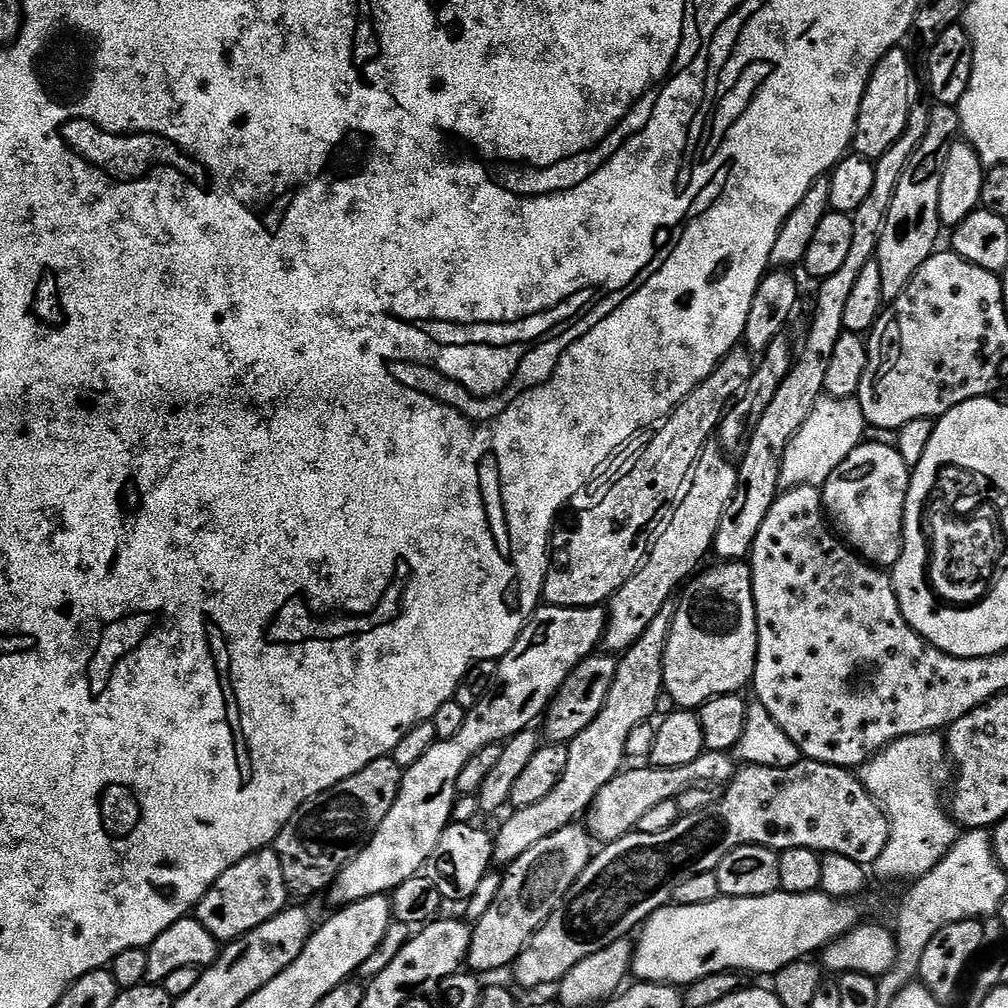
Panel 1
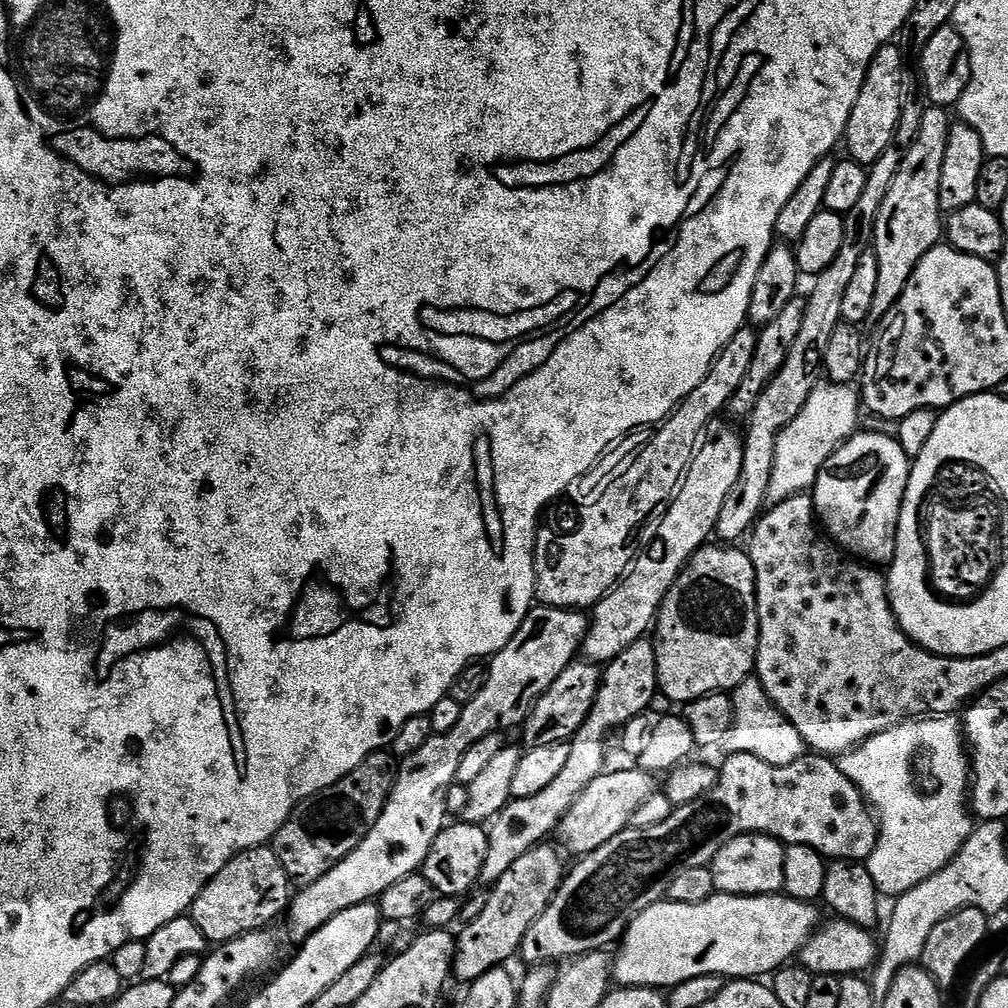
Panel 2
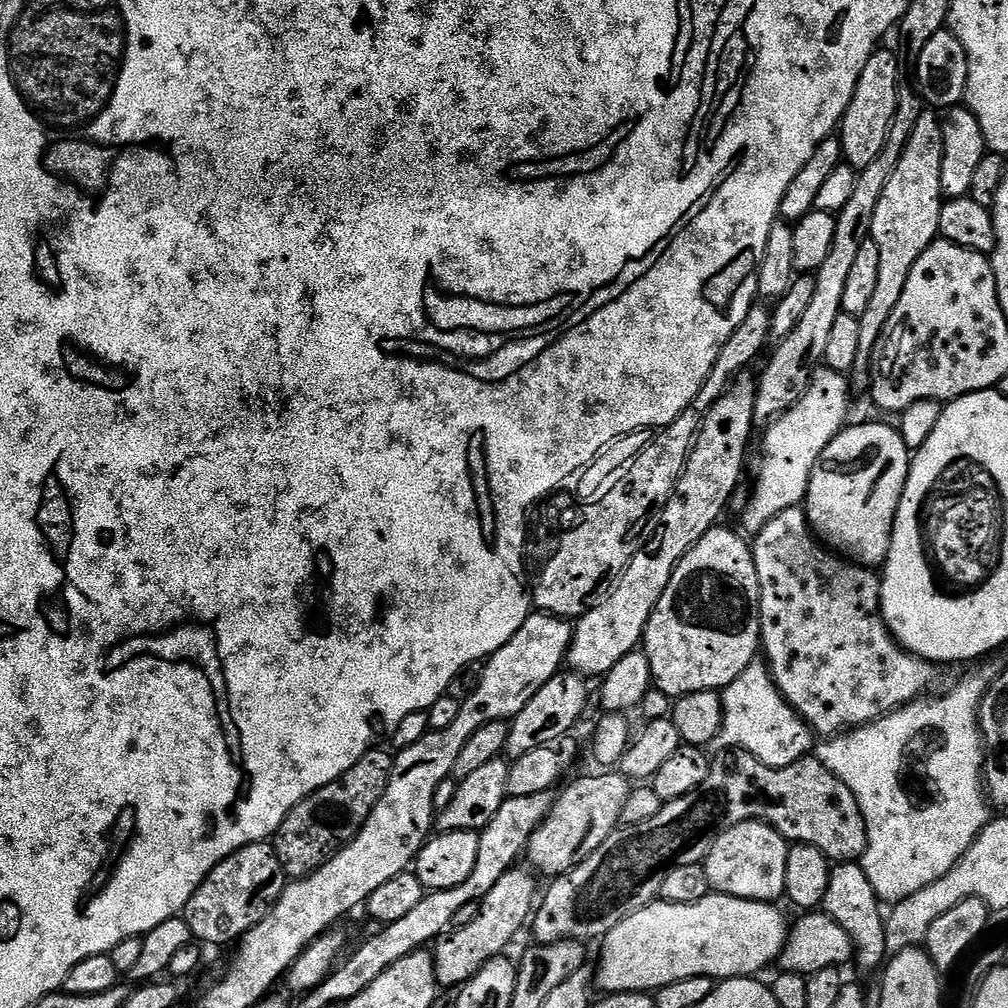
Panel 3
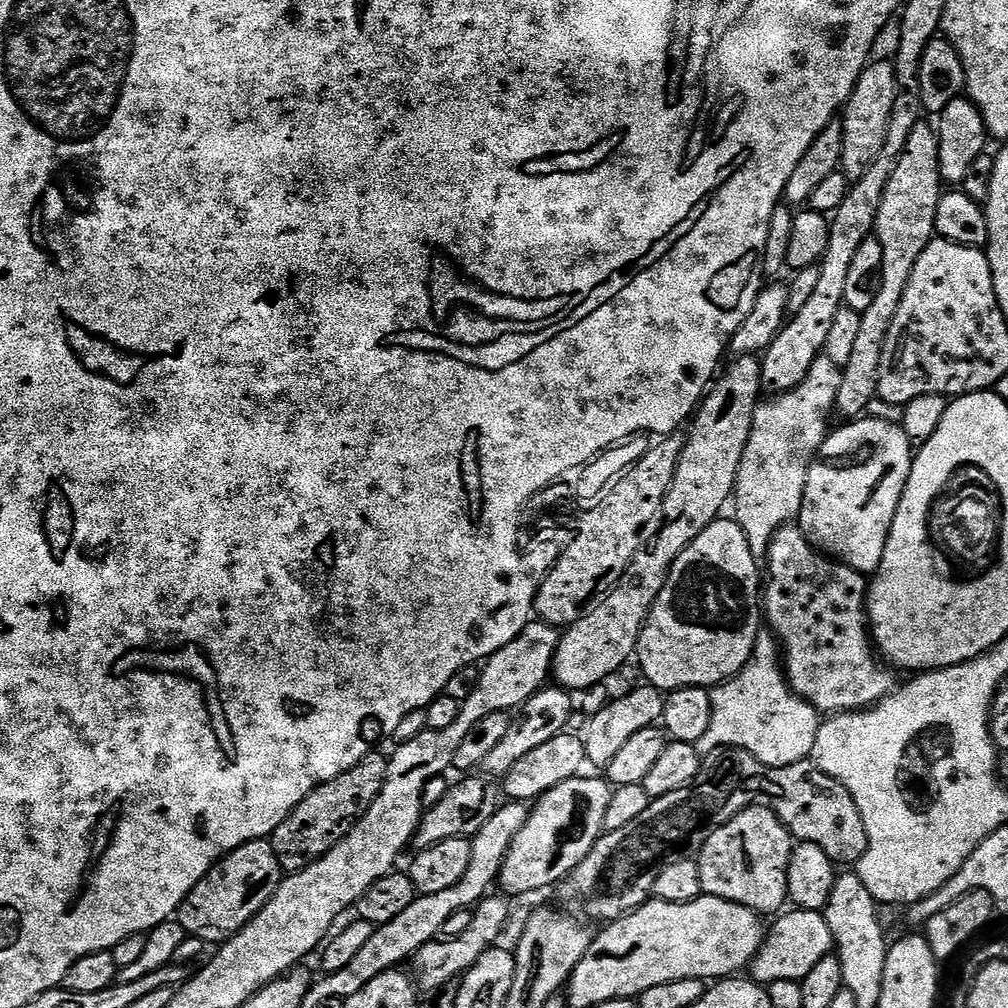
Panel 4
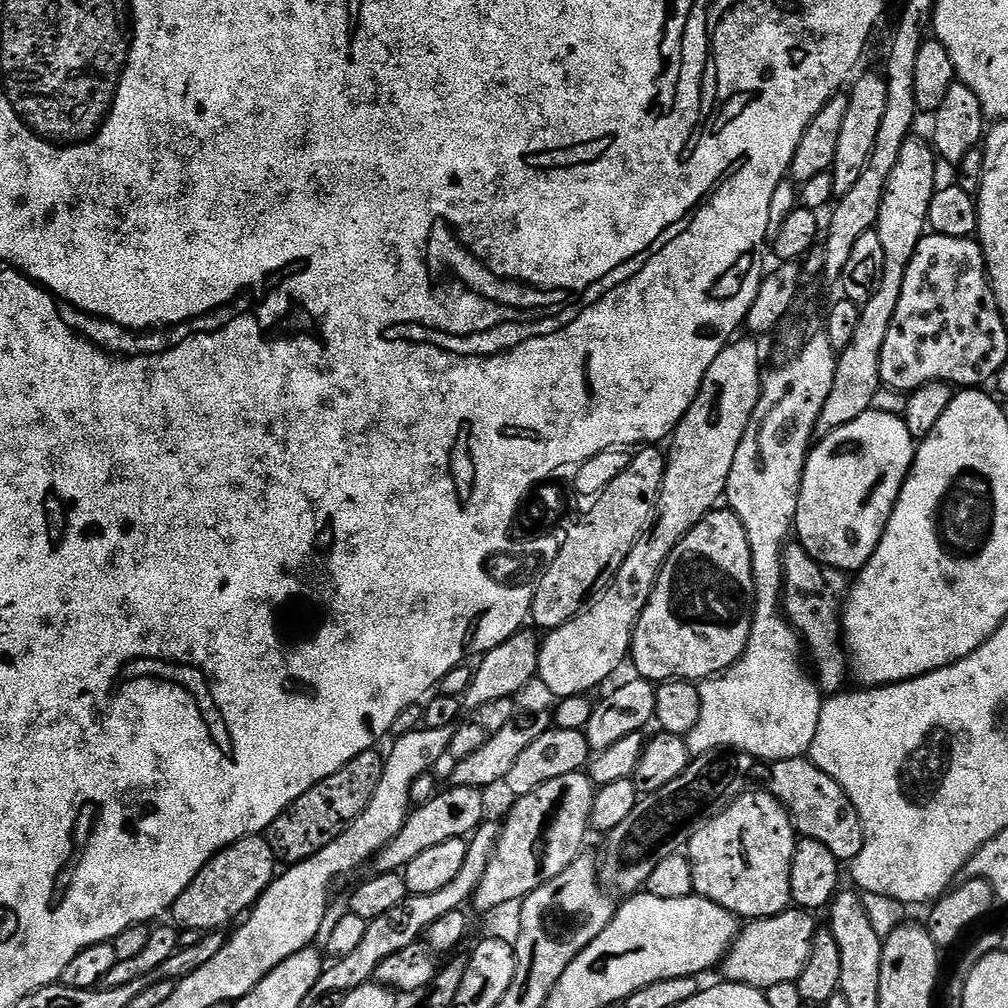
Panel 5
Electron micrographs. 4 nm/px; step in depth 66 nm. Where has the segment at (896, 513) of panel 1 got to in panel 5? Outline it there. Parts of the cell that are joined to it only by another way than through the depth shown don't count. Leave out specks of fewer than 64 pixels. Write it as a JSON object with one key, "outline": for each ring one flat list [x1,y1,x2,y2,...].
{"outline":[[869,410,854,422,834,430,825,440,819,441,809,451,808,460,804,463,804,477,798,498,795,539,818,562,831,568,837,568,845,574,859,573,874,554,896,500,904,485,904,479,912,469,916,458,917,441,913,440,903,416,882,414]]}

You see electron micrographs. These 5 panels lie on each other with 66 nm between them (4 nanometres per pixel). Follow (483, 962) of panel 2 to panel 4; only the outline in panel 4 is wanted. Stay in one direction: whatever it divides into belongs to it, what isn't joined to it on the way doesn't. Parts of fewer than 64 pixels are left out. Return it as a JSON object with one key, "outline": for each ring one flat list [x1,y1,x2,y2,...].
{"outline":[[489,895,480,901,478,907,472,912,470,926,462,930,456,936,447,938,437,938,426,942,416,951,416,955,410,960,411,971,418,981,418,988,421,993,432,992,439,993,440,989,445,988,447,984,459,981,464,973,469,972,488,948,497,947,500,935,504,932,504,927,508,924,508,904,503,900,503,895]]}

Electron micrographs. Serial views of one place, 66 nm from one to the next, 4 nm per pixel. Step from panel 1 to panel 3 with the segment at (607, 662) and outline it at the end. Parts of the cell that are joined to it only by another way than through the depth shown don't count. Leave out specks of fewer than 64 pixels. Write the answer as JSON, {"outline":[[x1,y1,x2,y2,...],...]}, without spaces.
{"outline":[[561,671,522,710,518,715,512,717,510,721,510,731,508,733,508,747,506,756,509,761,522,758,522,754,530,754,538,746,545,742,554,742,554,738,562,738,573,731,572,727,580,720,580,715,584,712,584,707,588,704,588,688,585,677,571,671]]}

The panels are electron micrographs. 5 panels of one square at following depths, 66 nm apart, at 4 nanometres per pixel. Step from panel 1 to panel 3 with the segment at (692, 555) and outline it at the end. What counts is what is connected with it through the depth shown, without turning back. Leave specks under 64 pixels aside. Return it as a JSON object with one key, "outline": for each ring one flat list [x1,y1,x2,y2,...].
{"outline":[[752,382,740,383,733,383,724,396,718,398,714,406,703,413,700,430,696,433,696,442,692,446,692,453,688,455,684,472,676,483,670,502,662,510,662,514,656,517,654,531,647,537,646,543,640,547,638,554,634,554,634,558,616,581,612,591,596,607,591,608,575,621,572,629,572,645,568,647,566,657,571,671,585,678,591,676,603,678,615,664,626,658,626,654,635,652,641,647,652,609,658,606,658,598,662,598,678,562,711,528,717,527,719,520,716,519,723,514,724,508,726,512,736,489,741,487,740,475,744,472,744,459,748,456,748,443,752,440,752,428,754,429,756,424,754,418,756,386]]}

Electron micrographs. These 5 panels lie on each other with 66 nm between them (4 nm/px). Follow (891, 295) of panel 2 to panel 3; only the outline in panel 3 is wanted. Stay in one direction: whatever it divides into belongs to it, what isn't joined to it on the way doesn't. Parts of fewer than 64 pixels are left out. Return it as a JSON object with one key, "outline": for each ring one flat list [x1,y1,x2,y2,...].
{"outline":[[936,110,921,111,914,130,910,130,902,158,898,158,898,166,894,166,894,174,890,174,890,182,886,182,882,198,878,198,870,233,870,239,878,246,878,287,870,297,870,306,866,306,859,316,862,331,858,341,858,358,850,373,850,384,855,391,856,388,864,393,869,391,874,353,882,330,890,314,894,314,894,306,898,306,902,290,906,290,906,278,910,278,914,262,918,262,918,258,922,258,926,249,940,236,940,205,945,199,940,189,943,145,944,121,941,113]]}

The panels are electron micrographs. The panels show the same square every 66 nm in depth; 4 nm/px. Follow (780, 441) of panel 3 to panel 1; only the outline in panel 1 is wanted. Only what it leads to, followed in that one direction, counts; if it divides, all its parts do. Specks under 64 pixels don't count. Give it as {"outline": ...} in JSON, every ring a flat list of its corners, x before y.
{"outline":[[827,394,821,396,818,402,814,402,806,422,802,422,798,432,790,438,790,442,786,446,786,454,782,454,781,489,787,490,798,486,806,486,807,484,813,486,824,485,830,478,830,474,834,474,834,470,838,470,838,466,842,461,865,439,864,428,866,429,866,421,862,414,862,406,859,399,850,396,838,398]]}

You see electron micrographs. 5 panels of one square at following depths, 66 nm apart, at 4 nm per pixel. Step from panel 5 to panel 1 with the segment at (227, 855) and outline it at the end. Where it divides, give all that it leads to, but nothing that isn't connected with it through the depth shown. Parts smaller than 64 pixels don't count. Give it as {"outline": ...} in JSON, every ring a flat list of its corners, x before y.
{"outline":[[274,850,255,852,230,866,194,909,194,919,206,926,217,942,231,942,262,926,289,907,290,893,282,874,282,862]]}

